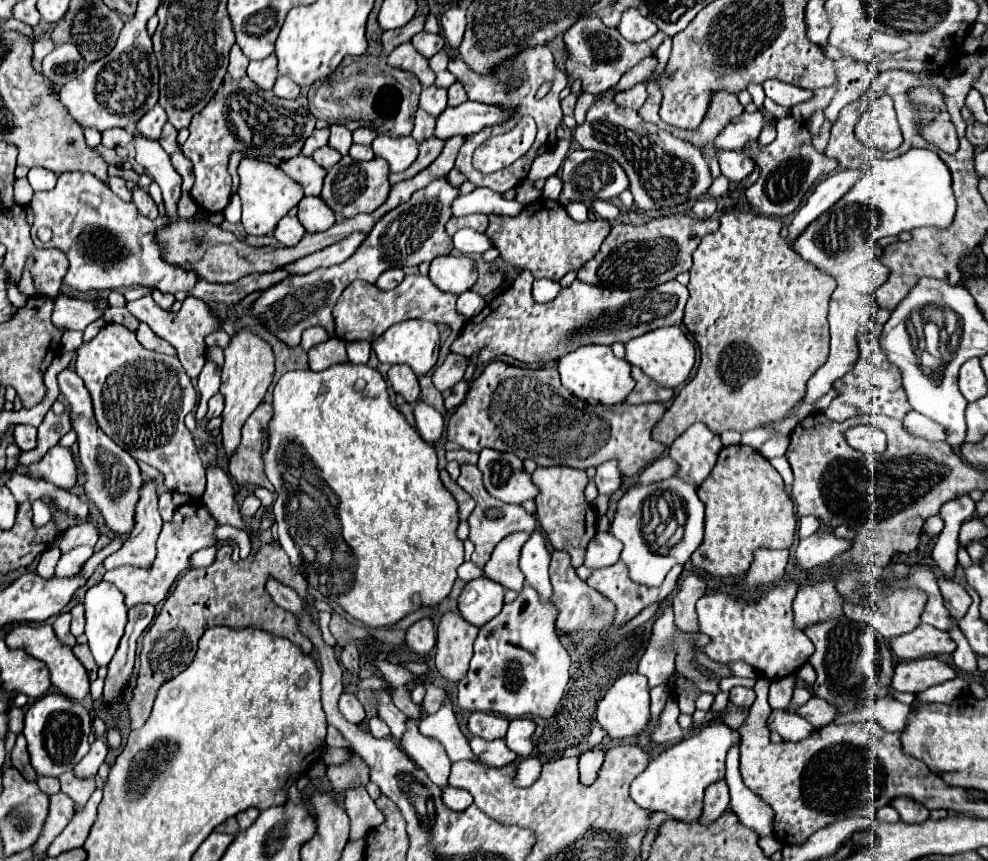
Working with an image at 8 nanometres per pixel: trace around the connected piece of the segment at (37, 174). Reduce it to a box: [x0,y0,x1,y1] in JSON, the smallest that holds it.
[27,167,57,191]

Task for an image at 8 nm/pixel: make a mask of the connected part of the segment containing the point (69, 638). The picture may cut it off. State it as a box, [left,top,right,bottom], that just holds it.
[53,613,75,647]

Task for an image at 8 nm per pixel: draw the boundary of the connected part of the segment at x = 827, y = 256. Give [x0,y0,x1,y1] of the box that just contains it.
[793,149,955,277]

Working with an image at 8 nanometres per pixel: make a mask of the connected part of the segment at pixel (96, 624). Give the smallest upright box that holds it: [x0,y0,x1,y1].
[83,581,127,667]

